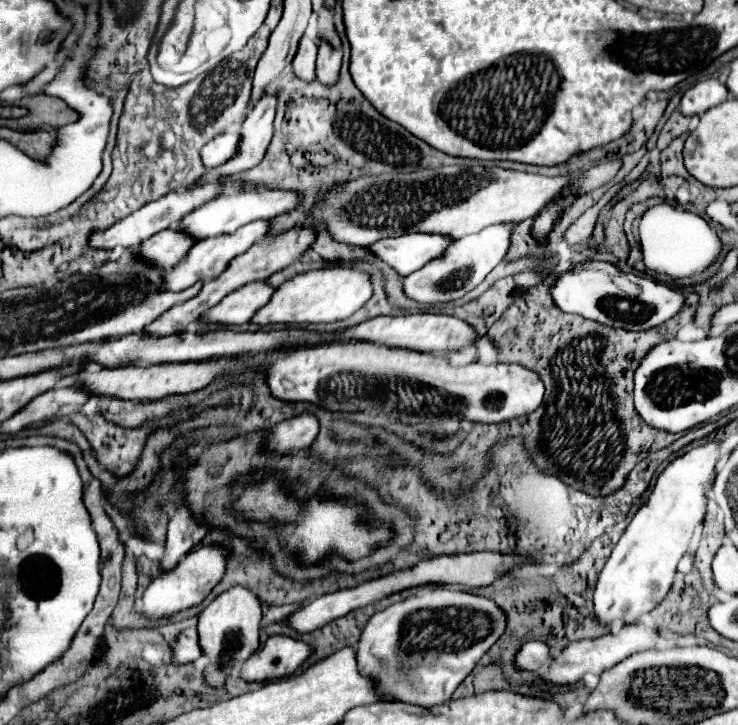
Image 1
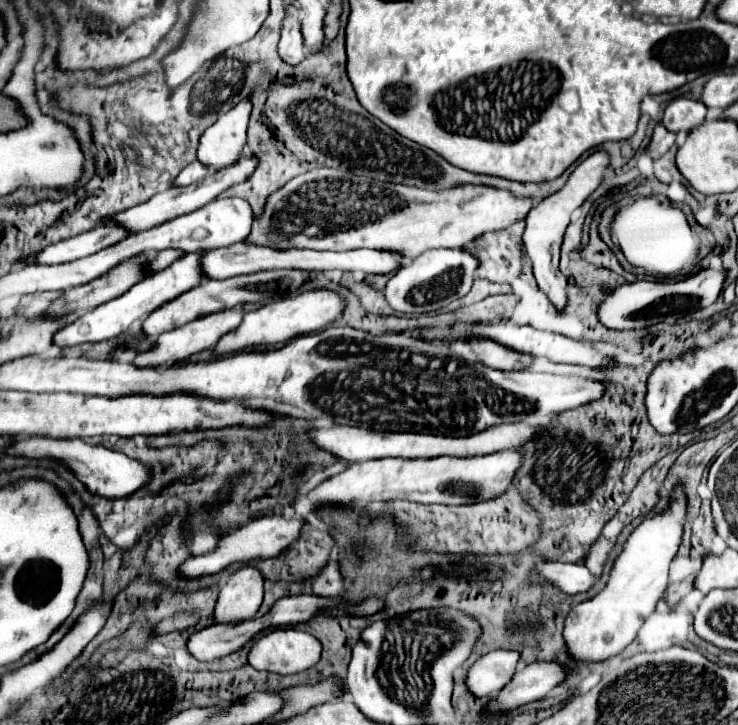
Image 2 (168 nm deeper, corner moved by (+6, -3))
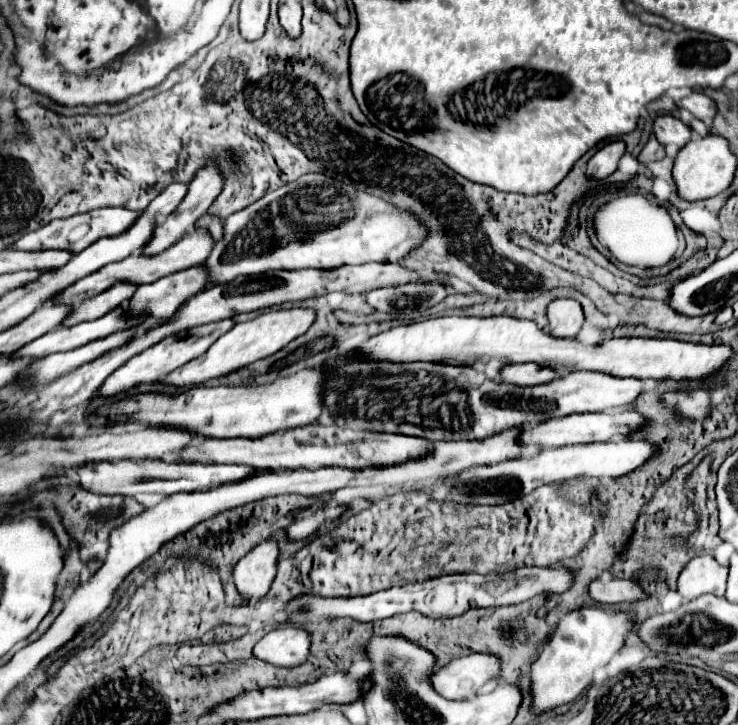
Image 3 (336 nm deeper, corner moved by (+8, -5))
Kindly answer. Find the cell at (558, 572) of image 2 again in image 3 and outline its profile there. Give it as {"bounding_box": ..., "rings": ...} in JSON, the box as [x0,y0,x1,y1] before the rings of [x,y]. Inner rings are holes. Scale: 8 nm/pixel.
{"bounding_box":[590,579,648,605],"rings":[[[600,579],[590,585],[590,595],[594,601],[612,605],[612,603],[636,603],[648,599],[648,593],[634,579],[612,579],[602,583]]]}

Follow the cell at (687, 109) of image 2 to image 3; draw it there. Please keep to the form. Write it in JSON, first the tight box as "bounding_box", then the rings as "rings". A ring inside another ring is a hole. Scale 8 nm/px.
{"bounding_box":[654,115,692,147],"rings":[[[660,115],[654,119],[654,137],[662,145],[674,143],[678,147],[684,147],[692,137],[692,129],[688,129],[680,119],[672,115]]]}

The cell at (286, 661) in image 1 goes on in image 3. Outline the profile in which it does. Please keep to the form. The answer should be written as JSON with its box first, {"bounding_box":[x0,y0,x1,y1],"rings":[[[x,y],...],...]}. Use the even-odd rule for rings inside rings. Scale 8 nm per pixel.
{"bounding_box":[254,627,310,667],"rings":[[[302,627],[274,629],[264,635],[256,647],[254,657],[276,667],[296,667],[306,661],[310,653],[310,635]]]}

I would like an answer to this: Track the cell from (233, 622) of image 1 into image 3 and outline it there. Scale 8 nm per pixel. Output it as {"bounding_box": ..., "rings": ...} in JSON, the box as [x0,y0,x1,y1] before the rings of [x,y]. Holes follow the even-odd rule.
{"bounding_box":[234,539,278,599],"rings":[[[266,539],[246,553],[234,567],[234,585],[246,599],[260,599],[268,593],[278,563],[278,541]]]}

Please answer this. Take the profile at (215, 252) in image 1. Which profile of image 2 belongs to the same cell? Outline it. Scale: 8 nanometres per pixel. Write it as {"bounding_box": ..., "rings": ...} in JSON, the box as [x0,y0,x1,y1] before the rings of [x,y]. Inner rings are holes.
{"bounding_box":[54,253,208,347],"rings":[[[186,253],[180,259],[176,259],[172,265],[168,265],[166,269],[148,275],[144,281],[140,281],[130,291],[126,291],[122,297],[116,297],[116,299],[108,301],[106,305],[100,305],[98,309],[84,313],[82,317],[76,317],[72,323],[62,327],[58,331],[58,335],[54,335],[54,343],[60,347],[72,347],[78,343],[88,343],[88,341],[96,343],[96,341],[104,341],[110,337],[118,337],[118,333],[126,333],[126,329],[140,323],[154,309],[176,299],[178,295],[190,291],[192,287],[198,287],[206,279],[208,277],[202,271],[202,253]]]}

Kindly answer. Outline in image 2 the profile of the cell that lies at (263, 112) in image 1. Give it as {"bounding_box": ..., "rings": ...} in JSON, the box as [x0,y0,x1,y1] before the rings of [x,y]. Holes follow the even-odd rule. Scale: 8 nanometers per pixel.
{"bounding_box":[112,153,258,233],"rings":[[[246,153],[246,155],[242,155],[236,163],[228,165],[226,169],[214,169],[214,171],[210,171],[202,181],[198,181],[198,183],[194,183],[194,185],[188,185],[188,187],[170,187],[170,189],[166,189],[164,193],[154,195],[148,203],[142,203],[142,205],[136,205],[134,209],[126,209],[126,211],[118,213],[118,217],[112,217],[112,221],[118,223],[118,225],[124,225],[126,229],[130,229],[130,233],[146,231],[146,229],[150,229],[150,227],[154,227],[154,225],[160,225],[162,221],[170,221],[170,219],[174,219],[174,217],[180,217],[180,215],[184,215],[184,213],[192,213],[194,209],[204,207],[206,203],[210,203],[212,199],[216,199],[222,191],[226,191],[228,187],[246,181],[246,179],[254,173],[256,167],[258,167],[258,159],[256,159],[254,155],[248,155],[248,153]]]}

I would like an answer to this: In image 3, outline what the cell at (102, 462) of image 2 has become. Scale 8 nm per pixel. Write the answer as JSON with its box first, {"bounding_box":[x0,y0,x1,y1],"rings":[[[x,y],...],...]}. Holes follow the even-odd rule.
{"bounding_box":[78,461,256,497],"rings":[[[120,461],[120,463],[88,463],[90,467],[80,467],[78,479],[84,489],[90,489],[94,493],[104,493],[104,495],[126,495],[126,497],[136,497],[144,493],[176,493],[176,491],[196,491],[204,487],[212,487],[216,483],[236,483],[244,481],[250,475],[254,475],[256,467],[246,467],[246,465],[180,465],[180,463],[166,463],[166,461],[144,461],[144,463],[132,463],[132,461]]]}

